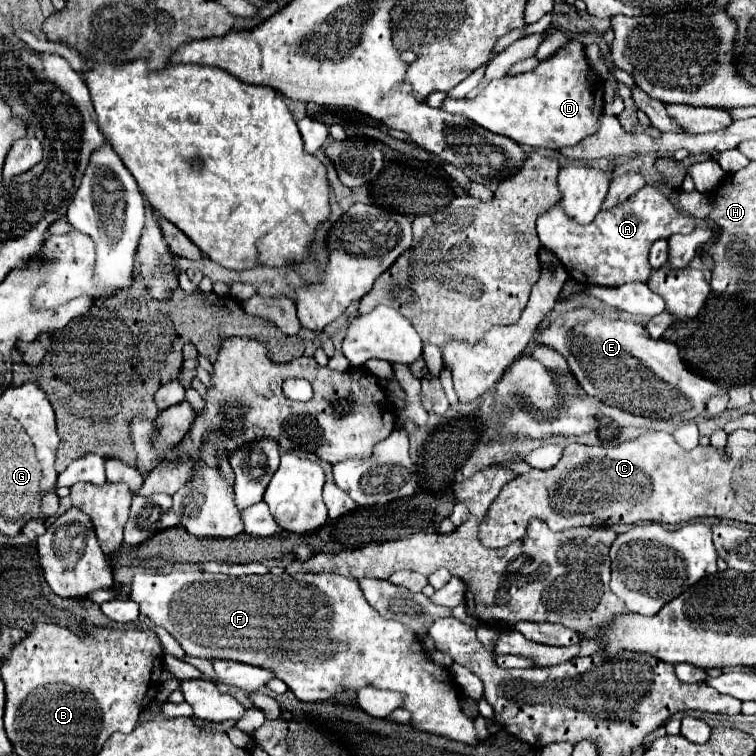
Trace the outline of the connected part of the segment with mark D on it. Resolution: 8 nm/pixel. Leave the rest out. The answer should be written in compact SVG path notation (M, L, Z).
M572 41L534 71L492 79L474 99L446 99L442 109L464 115L476 125L510 137L520 145L562 149L576 145L598 129L598 117L604 107L602 85L602 79L598 81L598 75L586 63L582 43Z

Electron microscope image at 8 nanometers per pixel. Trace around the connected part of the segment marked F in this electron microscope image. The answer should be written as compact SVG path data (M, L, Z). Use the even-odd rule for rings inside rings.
M154 573L154 575L140 575L134 577L132 581L132 589L130 589L130 599L136 601L140 605L140 613L146 615L154 625L164 627L186 651L186 655L190 657L204 657L204 659L232 659L238 663L248 663L254 667L262 667L266 671L272 671L272 675L276 679L282 679L288 689L300 699L300 701L328 701L328 699L338 699L338 695L344 695L344 699L348 699L348 695L358 693L362 687L376 687L376 689L388 689L388 691L396 691L404 695L404 709L410 711L410 725L418 731L426 731L432 735L440 735L446 737L450 741L456 743L464 743L468 747L476 747L480 743L472 721L462 713L460 709L460 693L458 693L458 685L454 683L454 679L450 677L446 667L436 665L424 651L418 635L406 627L400 621L392 621L392 619L384 619L380 617L366 601L364 595L358 587L356 579L348 579L336 573L298 573L298 575L244 575L244 577L228 577L228 575L214 575L214 573Z

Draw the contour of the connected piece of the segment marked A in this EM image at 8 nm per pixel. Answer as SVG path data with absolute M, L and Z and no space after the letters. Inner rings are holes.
M650 185L630 195L624 203L608 211L602 209L588 225L568 219L560 203L552 205L538 217L538 237L546 249L556 253L564 269L584 285L604 287L620 287L636 281L644 283L652 271L648 263L648 251L652 243L658 239L668 239L676 233L692 233L694 229L696 219L686 211L676 209L666 195Z

